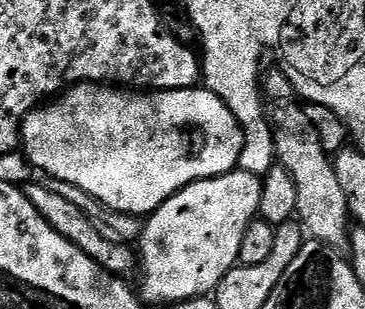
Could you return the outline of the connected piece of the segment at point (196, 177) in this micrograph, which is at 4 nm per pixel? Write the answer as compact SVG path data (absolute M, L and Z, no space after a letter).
M90 82L62 91L56 99L49 103L34 108L21 124L19 144L23 149L23 154L27 157L29 163L33 165L34 169L41 171L42 168L47 175L54 176L57 180L62 180L65 186L78 188L80 192L87 193L90 198L101 205L102 209L109 212L121 212L125 216L135 216L138 218L148 217L150 214L156 212L159 206L163 206L163 202L167 202L179 190L183 190L200 180L215 178L216 176L222 176L234 171L241 163L243 133L238 113L230 110L226 101L219 99L215 93L210 92L204 86L180 88L179 90L171 90L170 92L158 92L156 90L126 90L121 86L106 86L101 82Z

